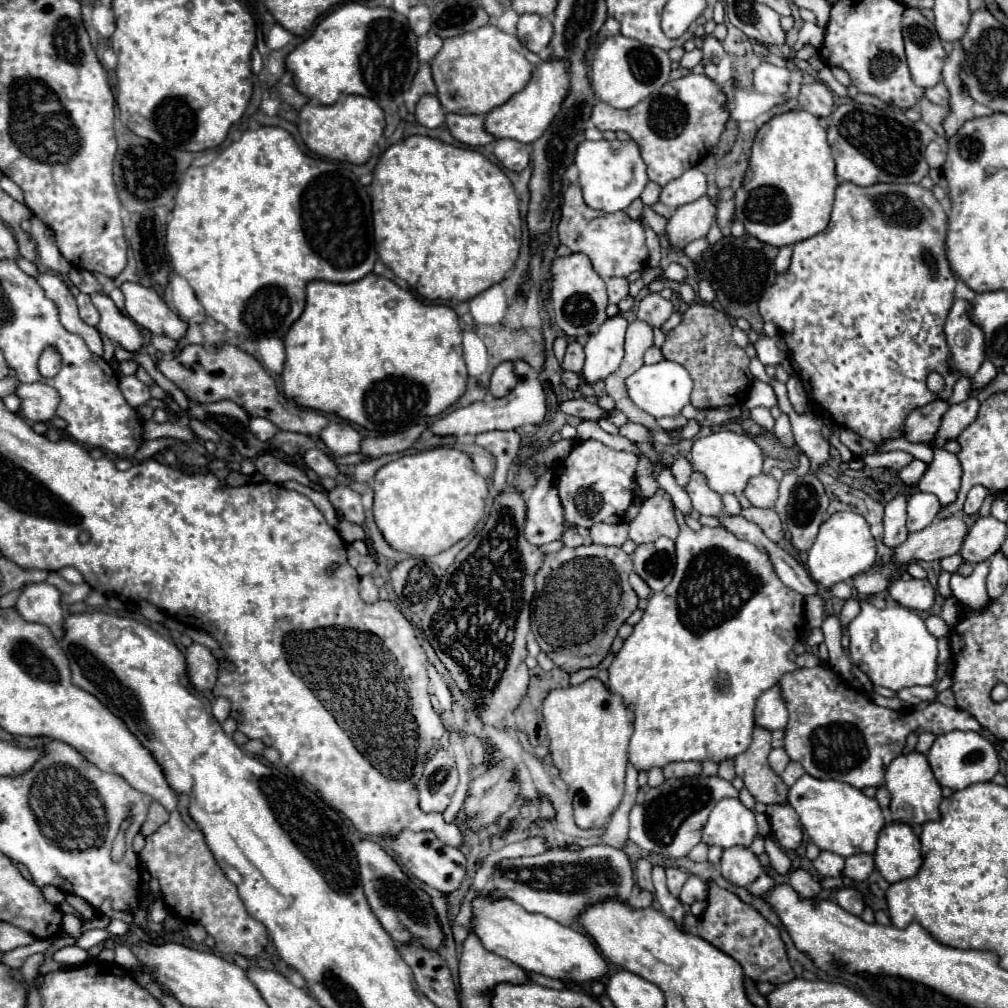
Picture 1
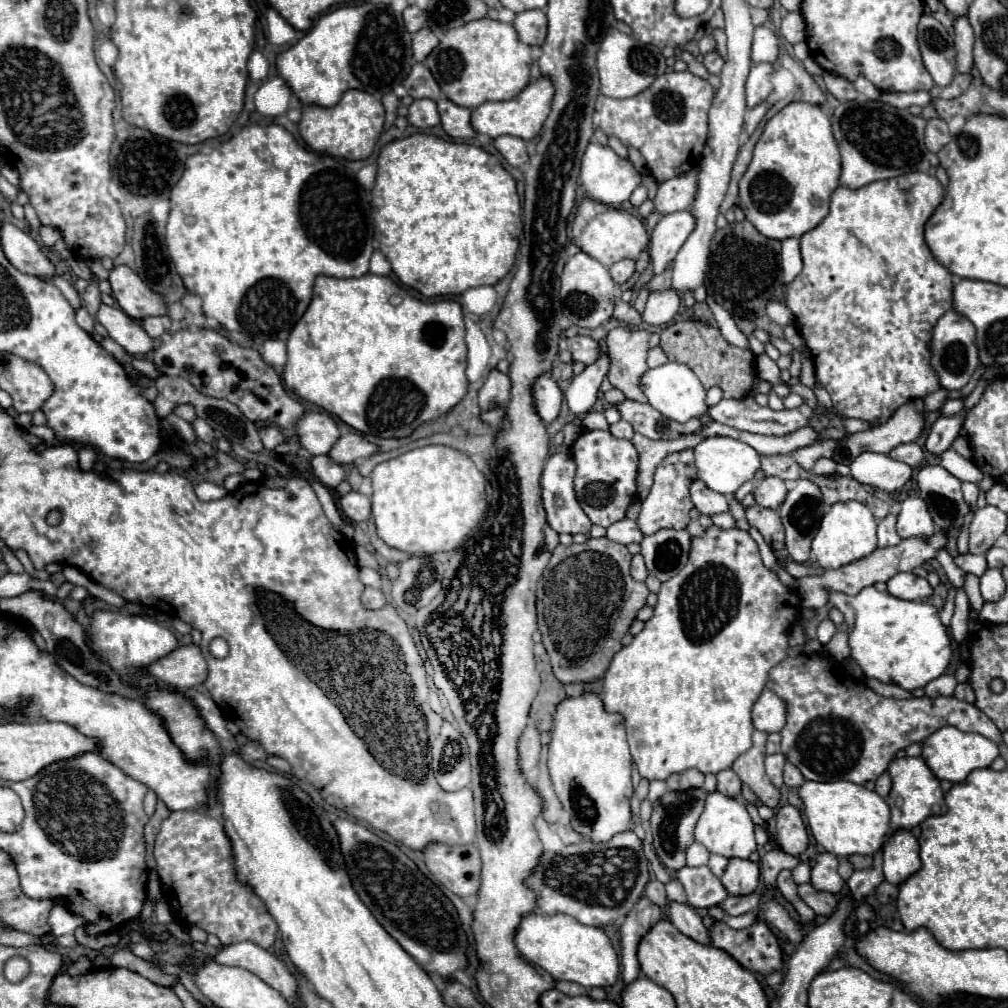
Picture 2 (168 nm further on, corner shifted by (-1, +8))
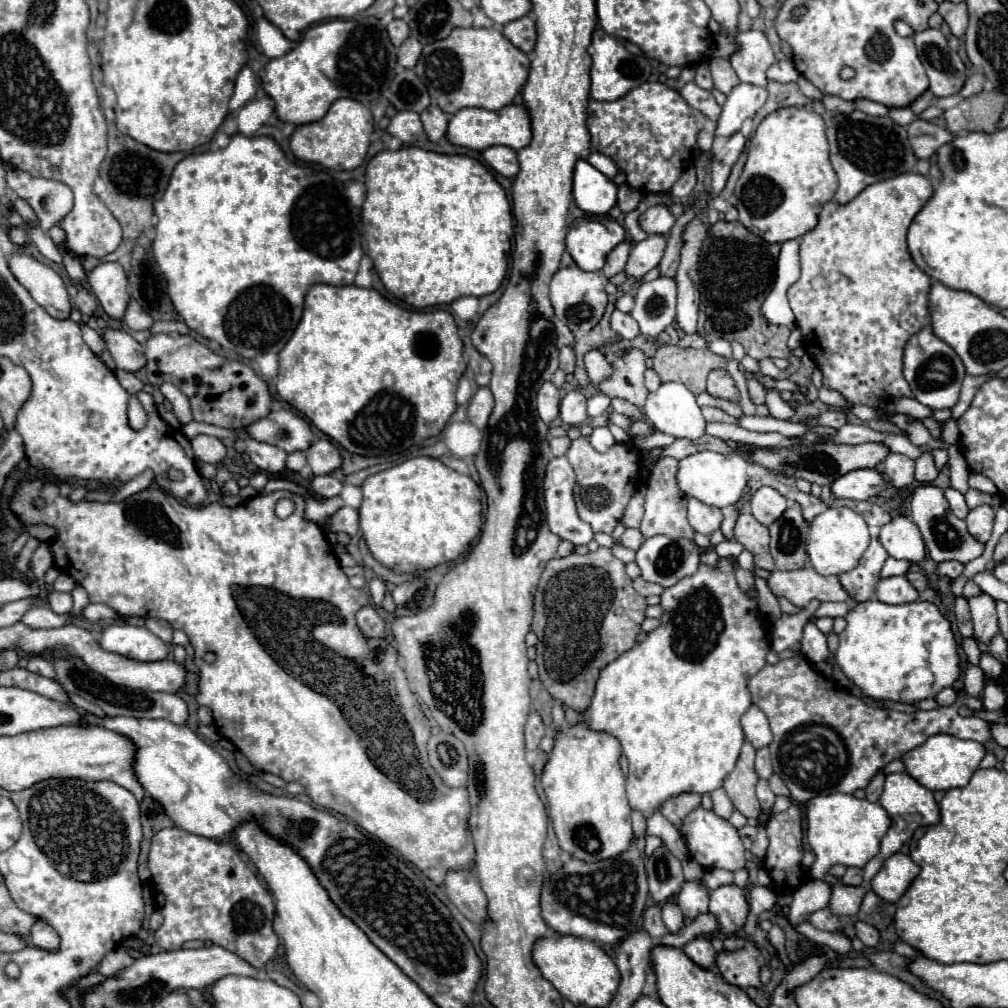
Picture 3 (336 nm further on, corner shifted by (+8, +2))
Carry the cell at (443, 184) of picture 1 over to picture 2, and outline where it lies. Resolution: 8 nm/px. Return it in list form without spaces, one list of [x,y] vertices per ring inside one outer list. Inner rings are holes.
[[[414,133],[386,143],[378,155],[378,175],[372,189],[374,239],[392,265],[396,277],[424,297],[464,293],[480,285],[496,285],[514,265],[518,235],[522,233],[522,207],[512,175],[476,145],[444,141]]]

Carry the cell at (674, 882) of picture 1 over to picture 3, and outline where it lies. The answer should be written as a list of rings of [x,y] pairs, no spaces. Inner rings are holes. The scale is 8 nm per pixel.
[[[665,903],[661,907],[661,911],[663,911],[663,921],[665,921],[669,933],[677,933],[685,925],[685,917],[677,903]]]

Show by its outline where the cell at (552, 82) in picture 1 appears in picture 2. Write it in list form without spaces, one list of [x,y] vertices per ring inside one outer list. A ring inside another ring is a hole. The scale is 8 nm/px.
[[[540,75],[536,81],[530,81],[526,89],[522,89],[514,99],[488,101],[476,107],[472,113],[472,127],[478,133],[490,135],[492,139],[498,135],[514,135],[524,141],[530,141],[540,133],[542,123],[546,121],[546,115],[550,113],[552,99],[554,99],[554,85],[550,83],[550,79],[546,79],[546,75]]]

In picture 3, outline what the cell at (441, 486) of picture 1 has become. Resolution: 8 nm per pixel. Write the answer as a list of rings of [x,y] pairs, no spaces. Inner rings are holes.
[[[413,457],[401,465],[369,475],[363,481],[363,503],[359,509],[359,527],[371,555],[393,573],[425,571],[449,561],[457,561],[481,533],[481,489],[469,477],[461,475],[439,459]]]

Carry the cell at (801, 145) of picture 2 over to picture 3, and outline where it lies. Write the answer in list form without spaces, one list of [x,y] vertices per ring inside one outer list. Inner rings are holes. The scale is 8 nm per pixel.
[[[797,107],[769,113],[747,141],[747,163],[735,187],[739,221],[769,243],[785,243],[817,225],[823,203],[831,201],[835,191],[837,175],[829,161],[823,117]]]

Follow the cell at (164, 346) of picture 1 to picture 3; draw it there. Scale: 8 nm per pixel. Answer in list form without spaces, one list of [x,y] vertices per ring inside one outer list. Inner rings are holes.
[[[129,301],[127,305],[127,311],[125,311],[125,317],[123,321],[127,323],[129,329],[135,329],[135,331],[141,331],[141,329],[149,329],[153,325],[153,319],[143,311],[143,307],[137,303],[137,301]]]

